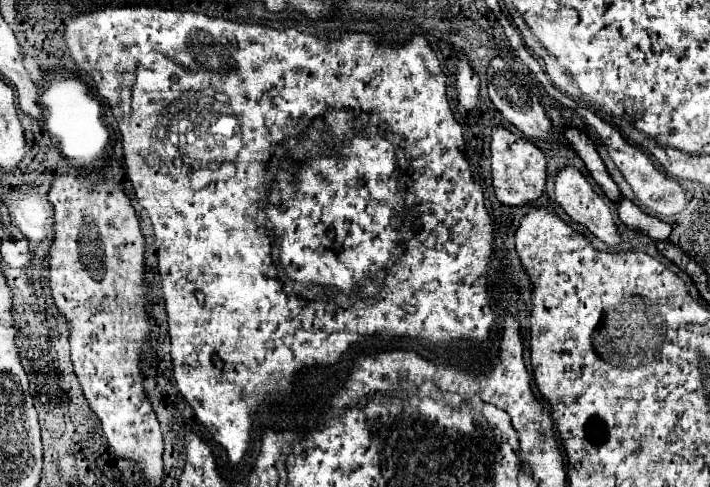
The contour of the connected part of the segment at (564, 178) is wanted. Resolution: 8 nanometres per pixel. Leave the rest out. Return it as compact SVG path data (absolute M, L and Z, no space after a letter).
M565 167L563 171L557 173L557 177L555 177L555 199L573 221L577 221L579 225L585 225L605 245L617 247L617 245L623 243L621 235L617 233L617 225L615 225L613 213L605 203L605 197L597 195L593 191L593 187L589 185L589 181L583 177L583 173L577 171L575 167Z

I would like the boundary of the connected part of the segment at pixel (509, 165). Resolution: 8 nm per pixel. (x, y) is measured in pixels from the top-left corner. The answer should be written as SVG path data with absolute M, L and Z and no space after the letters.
M499 127L493 131L493 141L491 141L491 169L495 171L493 187L495 195L503 205L509 207L519 207L533 203L541 197L545 189L545 155L541 149L537 149L531 141L523 141L511 131Z

